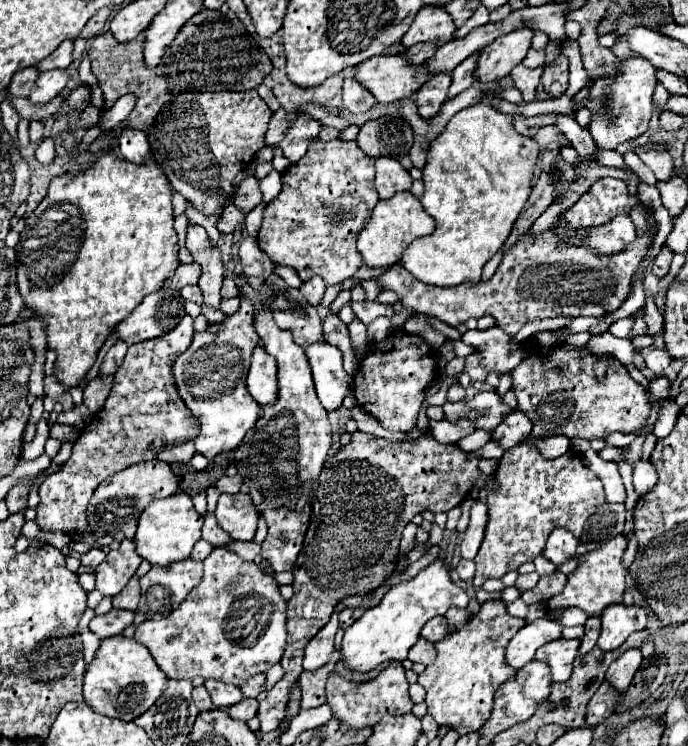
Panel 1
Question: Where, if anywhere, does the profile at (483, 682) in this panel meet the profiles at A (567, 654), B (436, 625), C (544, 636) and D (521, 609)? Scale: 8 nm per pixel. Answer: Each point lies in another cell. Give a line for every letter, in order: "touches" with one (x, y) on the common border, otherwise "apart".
A: apart
B: touches (442, 639)
C: touches (507, 646)
D: touches (513, 615)

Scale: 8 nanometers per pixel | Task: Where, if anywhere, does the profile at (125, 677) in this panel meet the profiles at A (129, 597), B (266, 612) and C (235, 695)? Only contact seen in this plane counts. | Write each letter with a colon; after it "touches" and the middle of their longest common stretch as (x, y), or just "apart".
A: apart
B: touches (152, 656)
C: apart

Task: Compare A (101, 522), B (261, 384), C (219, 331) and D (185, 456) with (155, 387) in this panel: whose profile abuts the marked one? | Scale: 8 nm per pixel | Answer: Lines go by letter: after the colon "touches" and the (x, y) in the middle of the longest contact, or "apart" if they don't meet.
A: touches (105, 479)
B: apart
C: touches (178, 391)
D: touches (171, 446)

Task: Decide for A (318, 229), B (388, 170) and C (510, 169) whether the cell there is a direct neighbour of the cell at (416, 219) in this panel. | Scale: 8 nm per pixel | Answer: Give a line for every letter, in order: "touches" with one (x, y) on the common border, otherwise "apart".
A: touches (363, 229)
B: touches (393, 194)
C: touches (424, 235)

